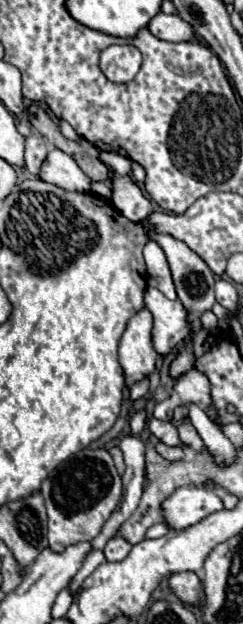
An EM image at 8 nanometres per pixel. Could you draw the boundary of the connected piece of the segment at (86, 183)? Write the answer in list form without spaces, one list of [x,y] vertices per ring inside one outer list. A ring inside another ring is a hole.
[[[52,149],[46,155],[38,177],[42,181],[60,185],[62,189],[68,189],[68,191],[90,193],[90,179],[76,165],[76,161],[70,155],[66,155],[64,151],[60,151],[60,149]]]

